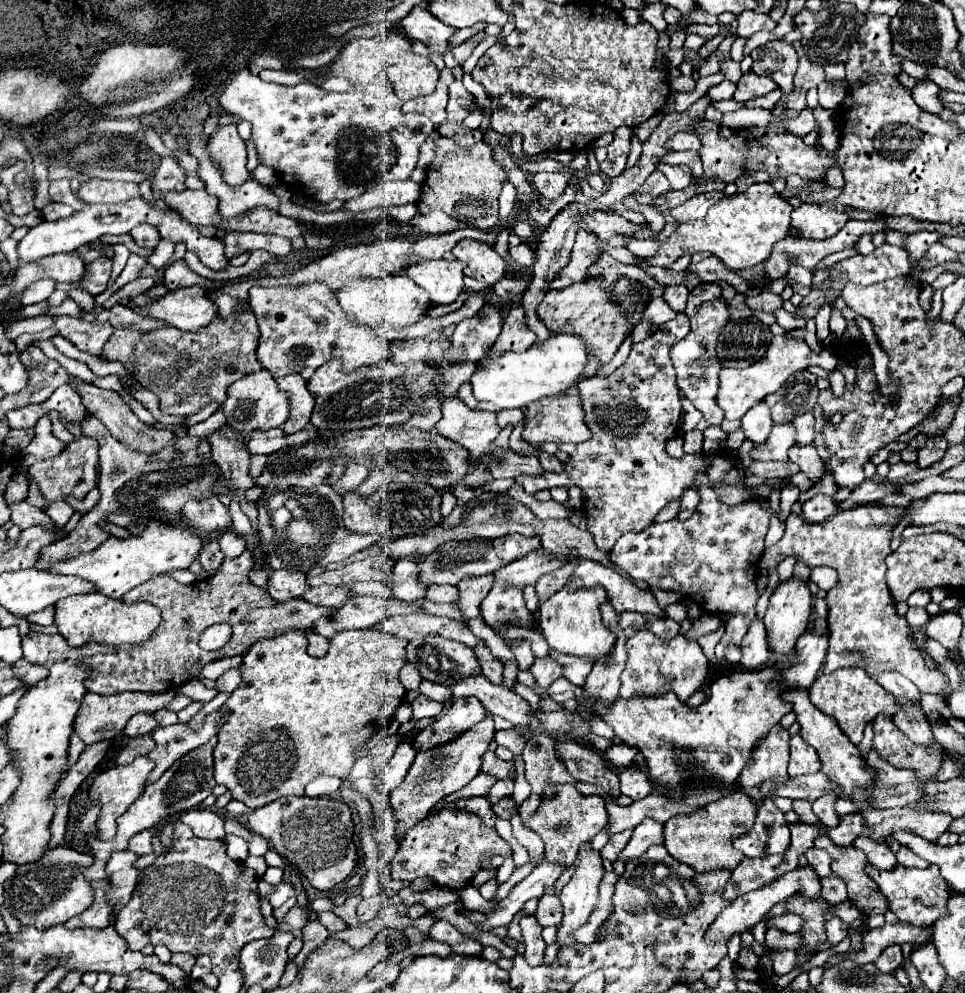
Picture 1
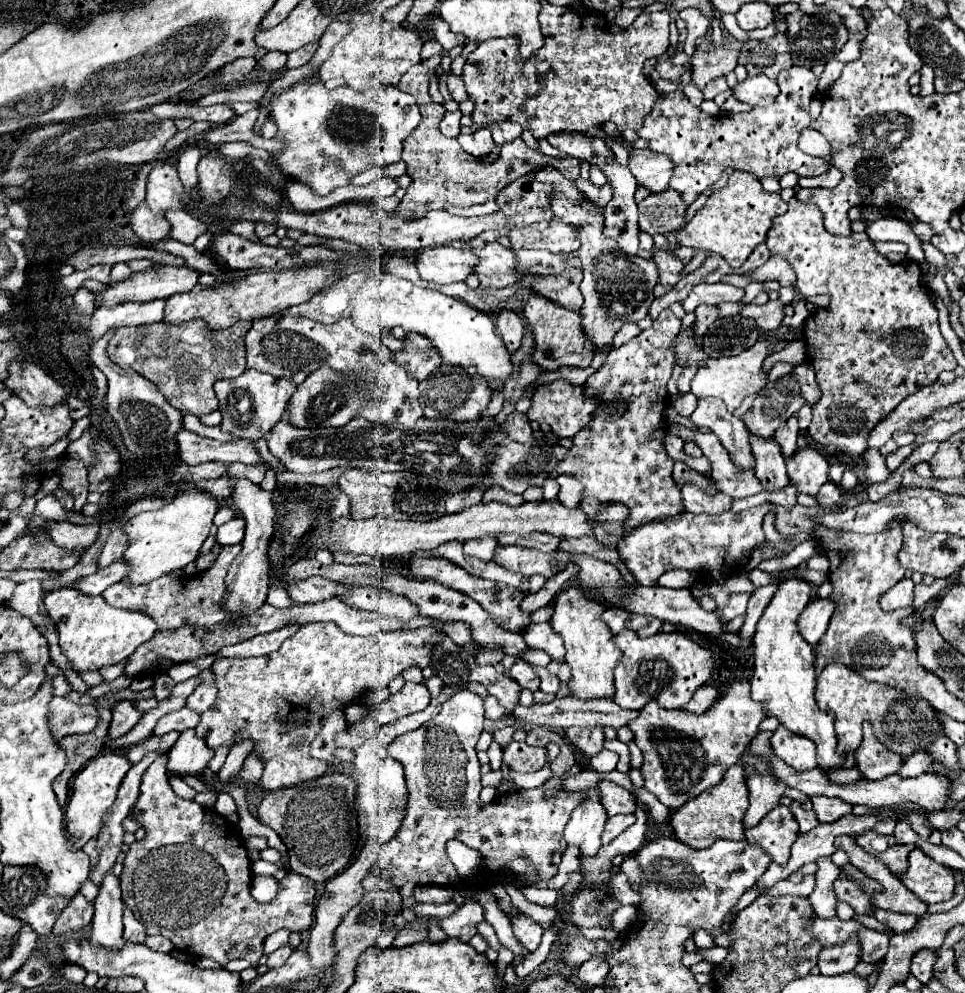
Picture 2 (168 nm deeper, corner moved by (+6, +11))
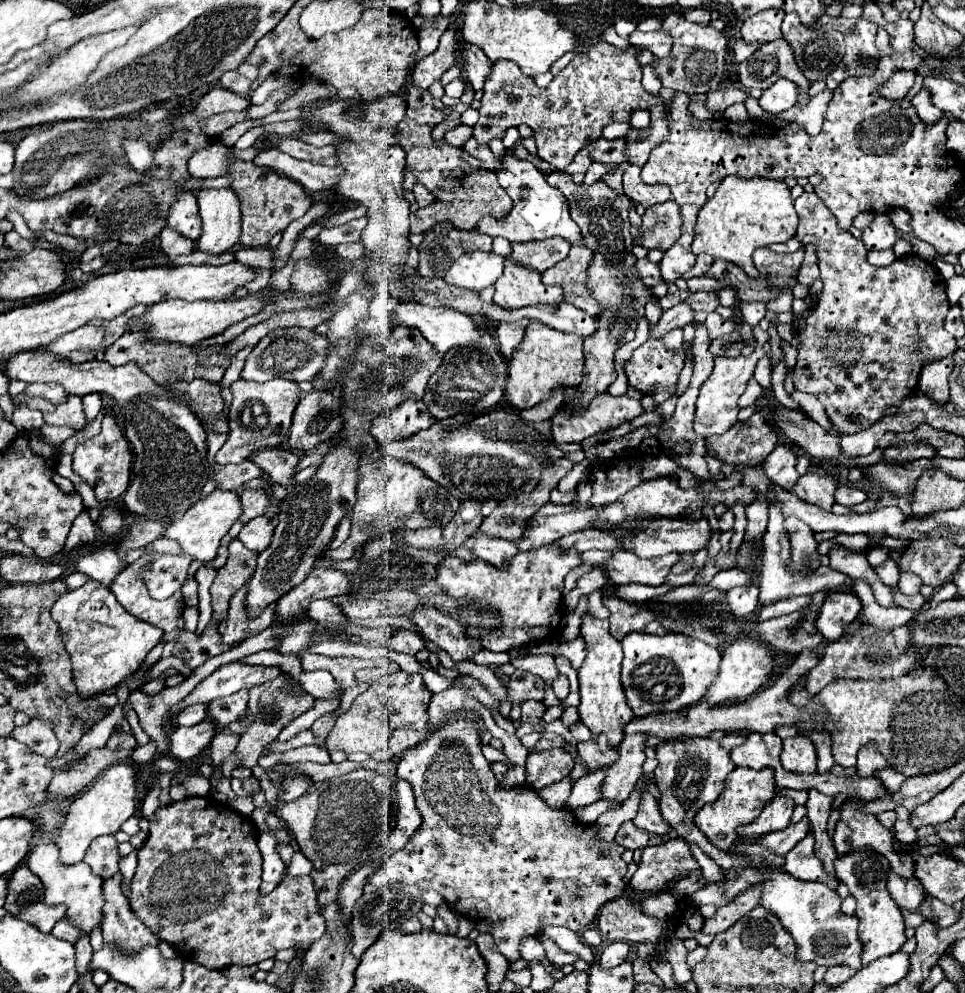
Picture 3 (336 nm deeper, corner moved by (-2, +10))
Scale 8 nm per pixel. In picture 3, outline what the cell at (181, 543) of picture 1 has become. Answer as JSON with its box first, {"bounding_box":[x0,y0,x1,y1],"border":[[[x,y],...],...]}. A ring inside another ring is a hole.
{"bounding_box":[162,490,242,564],"border":[[[214,490],[210,496],[198,500],[192,508],[188,508],[182,518],[174,520],[166,528],[162,538],[176,540],[178,546],[182,548],[184,556],[192,556],[196,562],[206,564],[206,562],[210,562],[216,556],[216,550],[220,546],[222,536],[230,530],[230,526],[238,520],[240,514],[242,514],[242,508],[240,508],[240,498],[238,498],[236,492]]]}

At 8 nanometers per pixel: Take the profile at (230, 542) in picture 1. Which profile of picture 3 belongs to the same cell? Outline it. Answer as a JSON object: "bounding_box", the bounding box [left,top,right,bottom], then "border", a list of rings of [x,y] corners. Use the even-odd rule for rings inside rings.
{"bounding_box":[238,516,272,552],"border":[[[258,516],[254,520],[250,520],[248,524],[244,524],[244,528],[238,534],[238,540],[254,552],[262,552],[270,540],[272,540],[272,522],[268,520],[268,516]]]}

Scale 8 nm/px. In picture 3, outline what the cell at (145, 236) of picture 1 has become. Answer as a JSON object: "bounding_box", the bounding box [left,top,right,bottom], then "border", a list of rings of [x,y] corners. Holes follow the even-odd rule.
{"bounding_box":[158,224,194,256],"border":[[[168,224],[160,230],[158,234],[160,238],[160,246],[168,256],[178,256],[178,254],[190,254],[194,250],[194,242],[182,234],[178,234],[176,230],[172,230]]]}

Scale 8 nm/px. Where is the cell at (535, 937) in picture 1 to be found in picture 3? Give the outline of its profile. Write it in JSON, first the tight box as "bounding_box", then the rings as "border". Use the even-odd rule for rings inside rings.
{"bounding_box":[536,934,578,966],"border":[[[538,934],[536,938],[542,942],[542,946],[544,946],[544,950],[546,950],[546,956],[548,956],[548,960],[550,960],[550,964],[564,966],[564,964],[574,964],[574,962],[578,960],[578,956],[564,952],[564,950],[562,950],[562,948],[560,948],[560,946],[558,946],[554,940],[550,940],[548,936]]]}

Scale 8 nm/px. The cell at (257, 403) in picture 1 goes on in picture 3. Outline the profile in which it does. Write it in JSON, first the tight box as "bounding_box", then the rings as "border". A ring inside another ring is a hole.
{"bounding_box":[216,378,300,466],"border":[[[238,378],[232,386],[232,404],[228,408],[228,424],[230,434],[226,444],[218,450],[216,462],[220,466],[224,464],[240,464],[248,458],[248,452],[254,452],[256,448],[270,448],[278,446],[286,436],[292,422],[292,412],[296,404],[300,402],[300,388],[292,380],[268,380],[268,382],[248,382],[244,378]]]}

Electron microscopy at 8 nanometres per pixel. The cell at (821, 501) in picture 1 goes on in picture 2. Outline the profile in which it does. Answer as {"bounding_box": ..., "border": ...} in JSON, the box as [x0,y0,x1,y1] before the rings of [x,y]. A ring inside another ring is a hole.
{"bounding_box":[816,481,844,507],"border":[[[828,481],[828,483],[824,483],[822,487],[820,487],[820,491],[818,491],[818,495],[816,495],[816,499],[822,503],[822,507],[834,507],[834,505],[838,505],[840,501],[842,501],[842,497],[844,497],[844,491],[842,491],[842,487],[840,485],[836,485],[836,483],[832,483],[832,481]]]}

